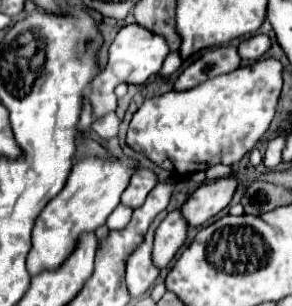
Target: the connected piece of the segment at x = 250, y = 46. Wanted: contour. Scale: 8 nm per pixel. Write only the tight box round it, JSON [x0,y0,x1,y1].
[239,33,271,61]

